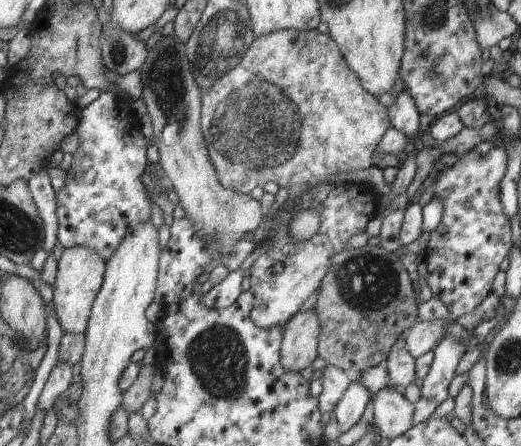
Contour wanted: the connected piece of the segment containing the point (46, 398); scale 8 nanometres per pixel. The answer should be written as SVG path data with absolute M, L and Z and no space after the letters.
M59 360L51 370L49 378L38 398L37 406L45 411L51 409L54 401L67 391L67 388L77 378L77 369Z

